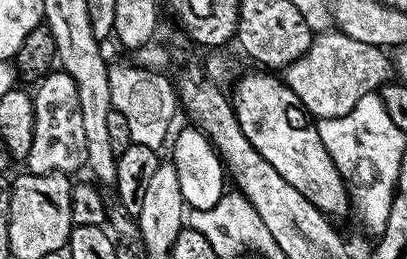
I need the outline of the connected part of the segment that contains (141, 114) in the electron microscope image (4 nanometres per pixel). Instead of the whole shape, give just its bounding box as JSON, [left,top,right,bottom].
[108,63,179,148]

